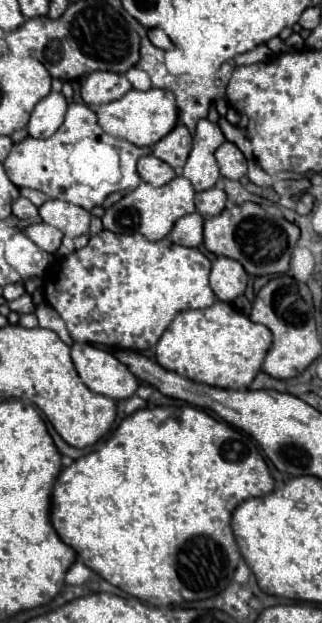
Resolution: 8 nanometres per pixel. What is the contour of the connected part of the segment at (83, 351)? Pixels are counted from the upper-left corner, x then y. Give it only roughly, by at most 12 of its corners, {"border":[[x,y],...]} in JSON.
{"border":[[75,343],[81,381],[111,399],[127,399],[139,379],[109,351]]}

